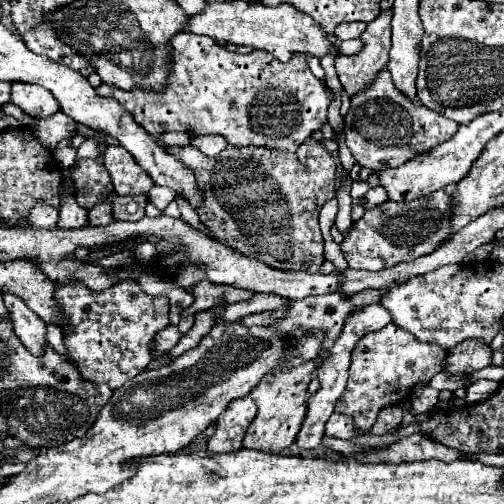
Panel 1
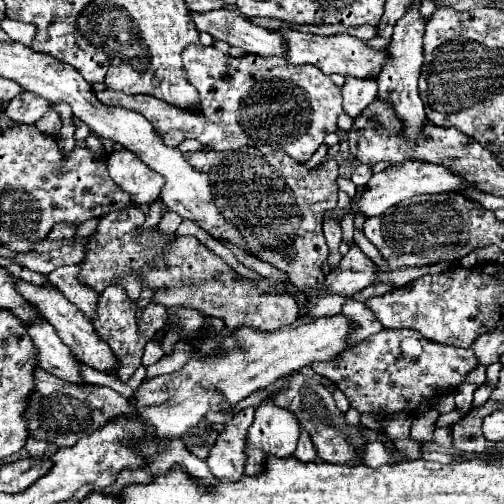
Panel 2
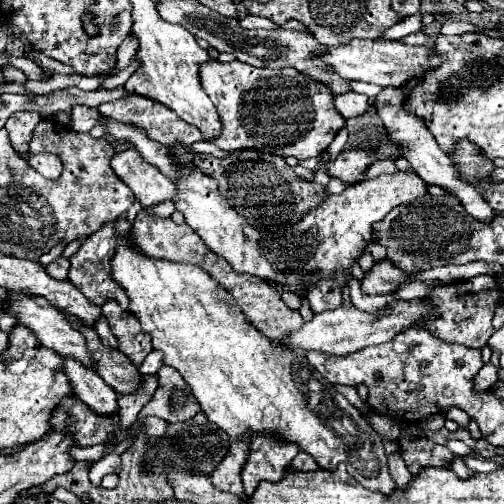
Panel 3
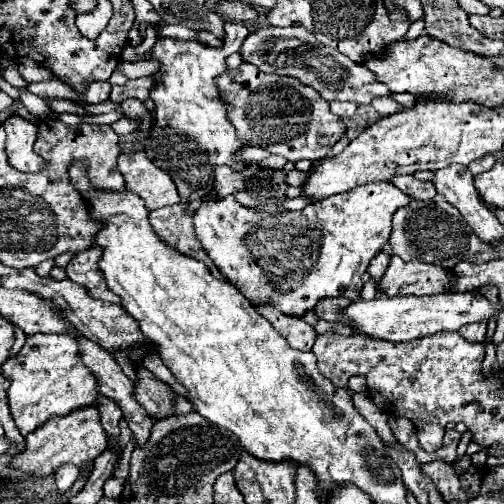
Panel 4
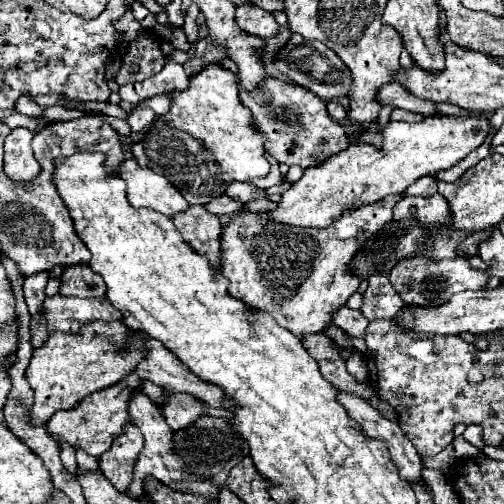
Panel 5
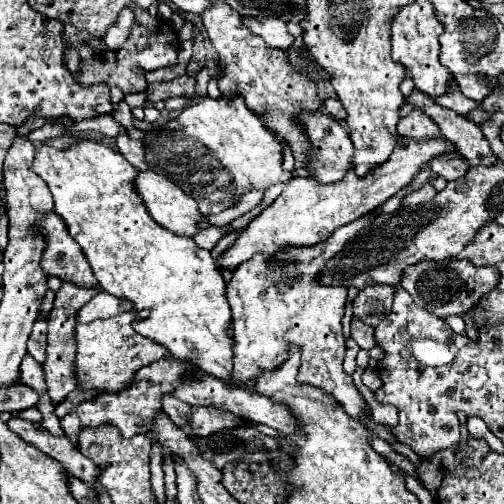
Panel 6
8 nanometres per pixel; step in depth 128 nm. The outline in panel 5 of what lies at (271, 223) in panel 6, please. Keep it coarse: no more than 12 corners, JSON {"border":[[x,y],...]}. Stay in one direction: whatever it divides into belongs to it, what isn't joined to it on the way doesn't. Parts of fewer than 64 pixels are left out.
{"border":[[488,116],[388,122],[330,156],[270,218],[324,228],[490,136]]}

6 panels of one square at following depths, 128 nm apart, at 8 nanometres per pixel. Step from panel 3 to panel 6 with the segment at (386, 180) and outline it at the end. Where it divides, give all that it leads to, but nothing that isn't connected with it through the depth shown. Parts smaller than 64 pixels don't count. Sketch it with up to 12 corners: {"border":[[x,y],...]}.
{"border":[[374,212],[314,246],[258,252],[226,286],[234,380],[252,384],[302,346],[322,388],[388,444],[342,370],[348,288],[322,268]]}

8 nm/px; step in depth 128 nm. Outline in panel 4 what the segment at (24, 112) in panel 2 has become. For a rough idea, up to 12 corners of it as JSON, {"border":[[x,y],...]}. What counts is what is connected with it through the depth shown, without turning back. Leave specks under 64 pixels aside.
{"border":[[12,114],[6,122],[8,162],[40,172],[48,162],[34,152],[36,122]]}

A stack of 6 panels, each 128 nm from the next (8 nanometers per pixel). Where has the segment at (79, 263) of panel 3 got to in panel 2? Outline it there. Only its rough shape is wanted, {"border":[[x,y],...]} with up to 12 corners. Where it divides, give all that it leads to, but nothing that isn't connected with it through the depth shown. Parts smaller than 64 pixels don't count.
{"border":[[134,204],[102,216],[80,282],[276,330],[292,296],[256,292],[198,238],[150,231]]}

